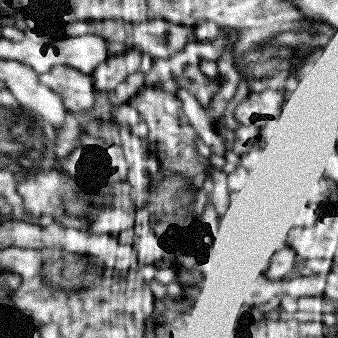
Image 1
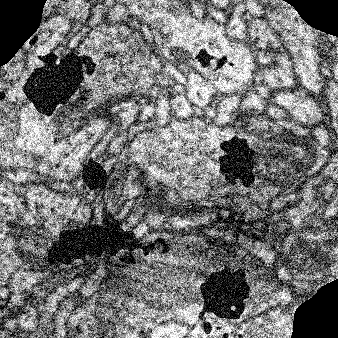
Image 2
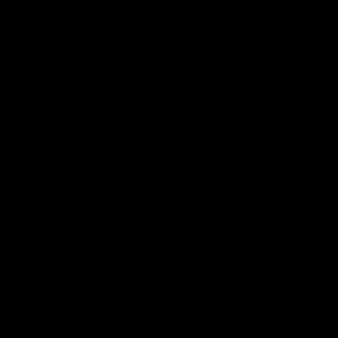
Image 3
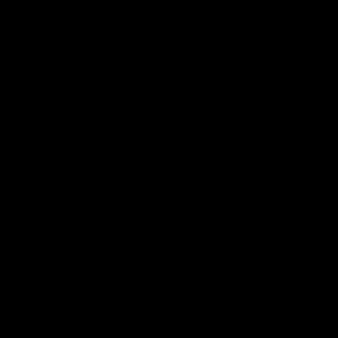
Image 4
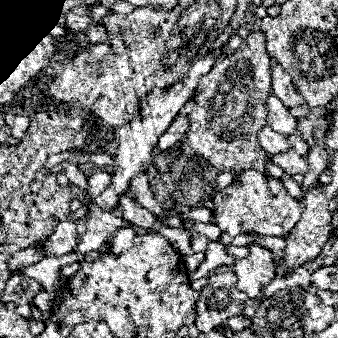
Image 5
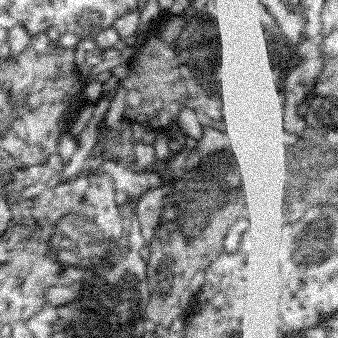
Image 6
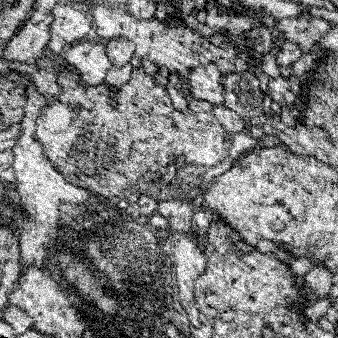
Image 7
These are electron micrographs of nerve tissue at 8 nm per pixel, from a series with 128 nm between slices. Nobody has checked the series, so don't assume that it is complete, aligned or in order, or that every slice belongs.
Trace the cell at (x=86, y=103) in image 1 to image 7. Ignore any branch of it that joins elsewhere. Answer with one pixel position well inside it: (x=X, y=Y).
(x=72, y=24)

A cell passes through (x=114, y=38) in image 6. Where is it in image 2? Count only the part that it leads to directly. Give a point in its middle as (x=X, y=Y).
(x=179, y=77)

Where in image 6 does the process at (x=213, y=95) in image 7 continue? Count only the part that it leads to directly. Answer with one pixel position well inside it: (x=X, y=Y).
(x=127, y=26)

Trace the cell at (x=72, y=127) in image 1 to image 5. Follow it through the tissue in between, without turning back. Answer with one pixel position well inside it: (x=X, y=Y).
(x=285, y=91)

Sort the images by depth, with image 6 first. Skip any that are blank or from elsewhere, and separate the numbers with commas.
6, 2, 7, 5, 1

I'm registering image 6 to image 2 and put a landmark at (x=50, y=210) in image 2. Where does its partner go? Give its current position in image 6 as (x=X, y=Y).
(x=72, y=203)

